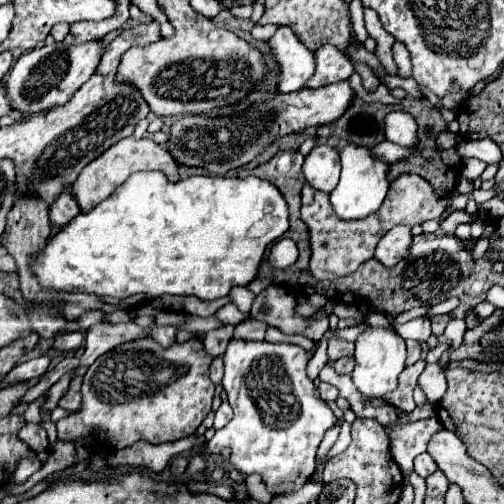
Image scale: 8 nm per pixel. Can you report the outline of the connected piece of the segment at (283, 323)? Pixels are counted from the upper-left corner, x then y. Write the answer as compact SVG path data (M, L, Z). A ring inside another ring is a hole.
M270 284L254 298L250 316L280 328L286 334L302 334L314 342L322 340L322 334L328 330L328 318L308 322L306 318L300 318L294 312L294 306L294 296L290 296L290 292L284 286Z

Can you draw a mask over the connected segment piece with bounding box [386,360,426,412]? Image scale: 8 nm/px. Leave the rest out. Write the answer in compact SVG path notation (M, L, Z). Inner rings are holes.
M418 360L416 364L408 366L404 372L402 372L402 378L400 378L400 384L398 384L398 390L394 390L394 394L386 394L386 402L404 410L404 412L412 412L414 410L414 398L412 398L412 392L414 392L414 386L416 386L416 380L420 376L420 372L424 370L426 362L424 360Z

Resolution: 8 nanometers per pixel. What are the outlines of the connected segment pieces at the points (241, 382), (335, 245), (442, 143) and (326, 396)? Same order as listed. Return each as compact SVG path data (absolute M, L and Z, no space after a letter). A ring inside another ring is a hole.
M230 340L224 354L224 390L228 402L234 410L234 418L208 442L210 454L220 454L220 450L230 448L230 462L244 476L260 474L268 492L274 494L292 494L300 490L314 474L314 454L324 432L336 422L334 412L314 398L314 384L306 374L306 352L294 344L270 344L270 342L244 342Z
M400 174L388 192L382 206L365 219L342 222L328 200L326 192L320 192L312 186L302 188L302 220L310 232L310 248L312 251L309 270L318 280L333 280L352 274L362 262L374 256L374 248L380 238L394 228L396 224L422 224L430 218L440 218L442 210L446 208L446 198L436 198L432 186L416 174Z
M442 132L436 136L438 148L454 148L456 142L458 142L458 134L454 134L454 132Z
M320 382L320 398L324 400L324 402L334 402L336 398L338 398L338 394L340 394L340 390L336 388L336 386L332 386L332 384L326 384L326 382Z

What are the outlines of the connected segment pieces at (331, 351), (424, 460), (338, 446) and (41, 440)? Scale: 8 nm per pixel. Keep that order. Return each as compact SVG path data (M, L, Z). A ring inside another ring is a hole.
M340 338L328 340L328 358L330 360L338 360L344 356L352 356L352 354L354 354L354 342L346 342Z
M422 452L422 454L416 456L416 460L414 460L414 470L416 470L422 478L426 478L428 474L432 474L436 468L438 468L438 466L436 466L434 458L432 458L428 452Z
M342 422L342 432L340 432L340 436L338 436L336 444L332 446L332 450L328 452L328 458L330 458L330 456L340 454L348 444L350 444L350 424L348 424L348 422Z
M26 424L22 430L20 430L20 438L36 452L48 452L50 448L50 442L48 442L48 436L46 436L46 430L36 426L36 424Z

